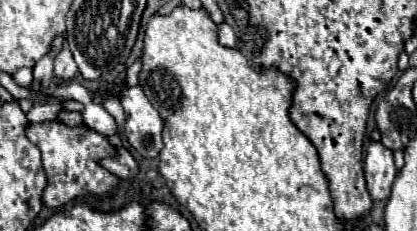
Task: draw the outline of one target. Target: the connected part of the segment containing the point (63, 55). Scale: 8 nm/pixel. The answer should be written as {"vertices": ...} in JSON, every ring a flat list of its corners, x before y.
{"vertices":[[61,49,61,53,53,61,53,75,57,81,67,83,77,77,77,65,73,61,73,55,69,49]]}

